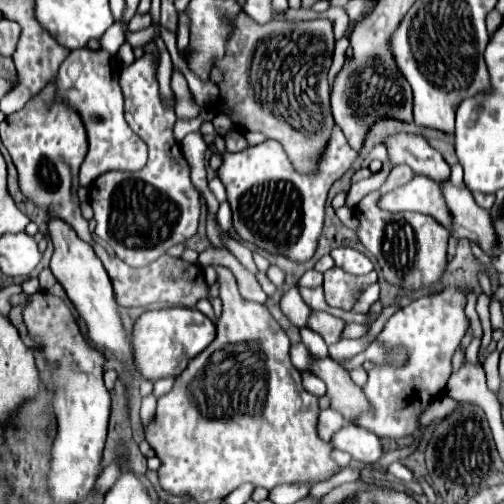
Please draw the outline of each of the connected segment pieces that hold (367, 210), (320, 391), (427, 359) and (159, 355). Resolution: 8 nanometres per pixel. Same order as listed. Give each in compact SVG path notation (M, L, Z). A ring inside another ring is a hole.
M397 165L378 191L368 193L356 205L358 211L354 211L354 215L360 221L356 235L358 235L360 243L376 257L378 265L382 267L384 279L406 291L418 291L422 287L428 287L428 285L440 281L442 275L446 273L446 265L448 265L446 245L448 245L450 233L434 217L428 217L422 213L388 213L376 205L380 195L384 195L390 189L405 185L411 179L412 169L406 165Z
M302 373L302 379L304 379L304 387L306 387L312 395L322 397L322 395L326 393L326 385L324 385L324 381L318 379L316 375L312 375L312 373Z
M446 287L438 295L422 297L414 303L410 303L404 309L398 309L384 325L382 333L378 335L378 341L382 341L386 347L406 347L408 349L408 361L406 365L394 367L378 367L372 363L364 363L364 369L368 371L368 381L362 387L370 409L360 413L354 421L346 419L342 413L336 413L336 409L328 407L320 413L318 419L318 433L324 441L330 441L332 433L336 429L342 429L346 425L364 427L378 437L406 437L420 429L418 415L428 407L428 403L446 387L446 381L452 373L452 355L456 347L460 345L462 337L468 331L468 317L464 313L466 297L456 287Z
M166 307L146 311L138 317L132 331L136 367L150 381L158 381L162 377L178 377L186 369L190 359L202 353L214 341L214 337L216 325L198 309Z

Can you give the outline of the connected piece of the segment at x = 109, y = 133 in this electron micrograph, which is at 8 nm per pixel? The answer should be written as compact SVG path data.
M88 47L84 49L74 49L70 51L70 55L64 59L64 63L58 69L58 75L54 77L54 103L64 103L68 105L72 111L76 111L86 127L86 135L88 135L88 155L80 167L78 173L78 181L80 187L88 187L98 175L116 169L116 171L138 171L146 165L146 143L128 127L126 119L124 119L124 111L122 111L122 91L118 85L118 77L120 77L120 63L116 57L112 57L108 51L98 49L92 51Z

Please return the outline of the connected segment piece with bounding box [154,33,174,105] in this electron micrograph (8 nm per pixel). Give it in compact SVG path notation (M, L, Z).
M158 33L154 37L154 41L160 51L160 63L157 69L157 79L160 85L160 93L162 97L164 97L164 103L166 103L166 105L171 105L172 101L174 101L174 93L170 87L173 64L170 54Z

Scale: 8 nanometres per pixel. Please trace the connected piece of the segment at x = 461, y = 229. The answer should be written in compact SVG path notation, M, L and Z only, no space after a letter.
M450 179L440 183L440 187L452 217L452 235L456 239L466 237L476 241L486 253L492 251L496 245L496 233L490 223L490 213L474 203L474 197L468 189L452 185Z

